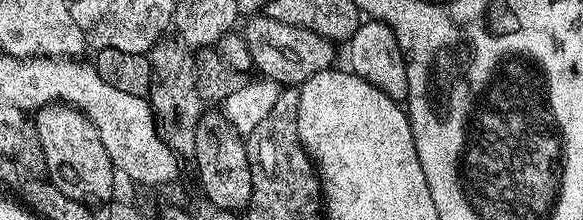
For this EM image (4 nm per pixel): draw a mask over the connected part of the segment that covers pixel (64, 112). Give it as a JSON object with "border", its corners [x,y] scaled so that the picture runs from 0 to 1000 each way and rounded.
{"border":[[[77,473],[57,514],[55,577],[69,627],[69,664],[75,664],[75,736],[84,814],[98,836],[103,868],[117,882],[117,900],[182,918],[197,886],[196,741],[185,718],[185,682],[178,682],[178,645],[172,645],[165,573],[158,573],[154,541],[136,491],[122,473]]]}

